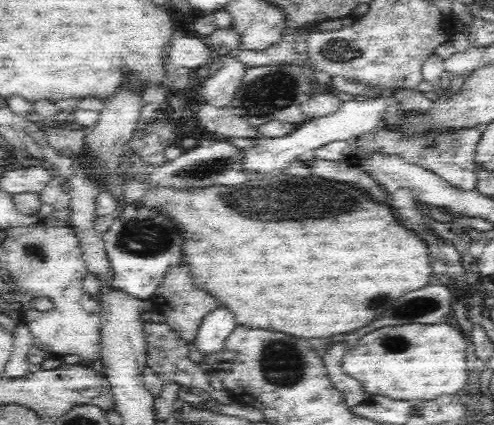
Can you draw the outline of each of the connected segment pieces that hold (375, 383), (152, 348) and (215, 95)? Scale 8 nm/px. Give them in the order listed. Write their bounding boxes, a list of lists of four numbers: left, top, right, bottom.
[[341,323,470,403],[143,322,214,392],[196,55,246,108]]

